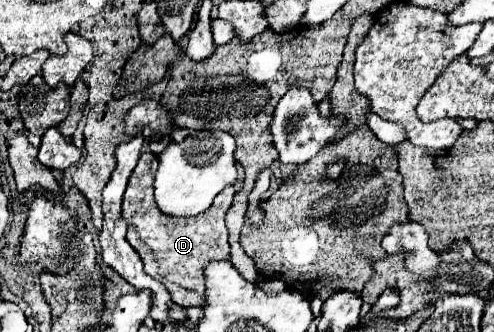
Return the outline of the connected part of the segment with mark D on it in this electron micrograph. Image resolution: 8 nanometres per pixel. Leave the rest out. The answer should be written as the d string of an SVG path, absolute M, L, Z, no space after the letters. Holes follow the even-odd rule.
M143 152L137 168L133 170L125 198L123 198L123 218L127 222L127 242L135 248L143 260L145 272L159 280L171 300L183 308L203 306L203 264L207 260L229 258L229 242L225 228L225 214L233 202L235 188L225 188L223 194L215 198L213 208L191 218L173 218L159 212L153 198L153 178L157 172L157 156L153 152ZM167 282L175 286L167 286Z

